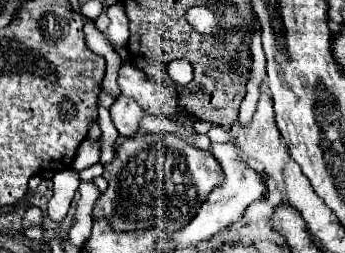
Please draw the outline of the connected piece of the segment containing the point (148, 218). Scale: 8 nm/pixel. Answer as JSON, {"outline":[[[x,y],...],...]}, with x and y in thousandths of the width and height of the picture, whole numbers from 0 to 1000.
{"outline":[[[414,526],[368,542],[333,605],[333,628],[304,652],[299,700],[316,715],[316,739],[275,802],[270,866],[304,858],[333,897],[333,913],[403,913],[455,897],[478,921],[519,913],[536,897],[583,802],[594,794],[594,771],[606,771],[623,739],[646,723],[646,676],[612,597],[583,597],[565,573],[554,573],[542,549],[530,549],[513,526]]]}

